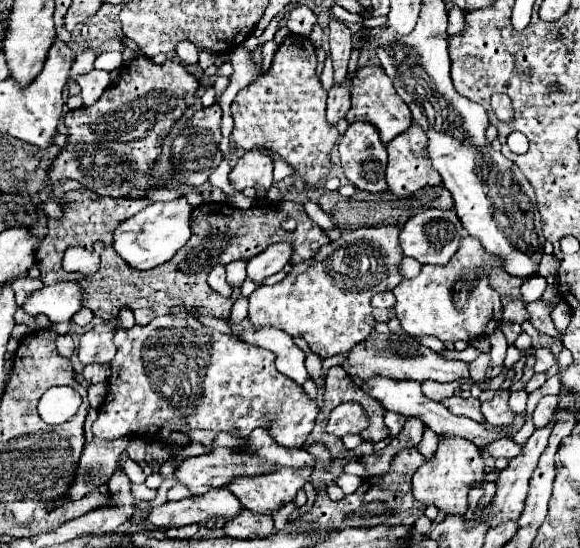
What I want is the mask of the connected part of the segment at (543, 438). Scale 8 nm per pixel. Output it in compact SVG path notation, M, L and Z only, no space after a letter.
M550 421L550 423L548 423L546 427L542 427L542 429L536 429L536 431L532 433L532 437L526 441L524 451L522 451L516 459L512 459L506 469L502 469L502 471L496 473L496 475L498 475L498 479L496 479L496 495L494 495L494 499L492 499L490 513L484 517L484 519L490 523L490 527L492 527L492 525L498 525L498 523L502 523L502 521L506 521L506 519L514 519L514 521L516 521L516 519L520 517L520 513L522 513L522 509L524 509L524 499L526 499L526 493L528 493L528 479L530 479L530 475L532 475L532 471L534 471L534 467L536 467L536 463L538 463L540 453L546 449L546 443L548 443L552 425L554 425L554 421Z

